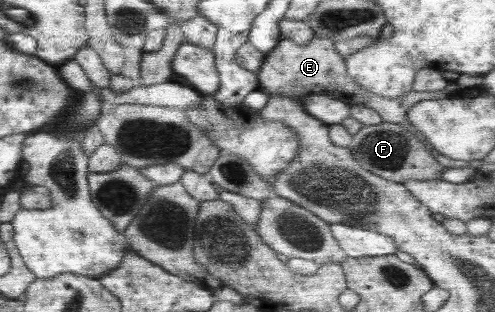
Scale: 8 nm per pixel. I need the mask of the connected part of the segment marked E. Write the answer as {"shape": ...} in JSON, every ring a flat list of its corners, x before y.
{"shape":[[314,34,312,39,304,45,298,45,288,38,280,38,276,47,266,54,265,60,256,72,256,76,259,81,258,88,269,94,285,94,286,92,292,92,293,94,305,93,306,96,310,94,326,94,332,98,344,101,349,106,365,105,377,111,384,122,400,124,406,130,412,132,418,140,424,143,424,146,427,147,430,154,436,159,436,162,440,163,445,169,469,167,468,161,450,159,450,157,435,151,428,139,426,139,426,136,420,133,407,119,408,110,415,103,426,101,427,99,444,99,456,94,460,91,460,86,457,82,450,82,442,91,410,91,395,98,382,97,382,95,372,93,365,87,358,85,347,72,345,58,336,51,334,42,318,34]]}

